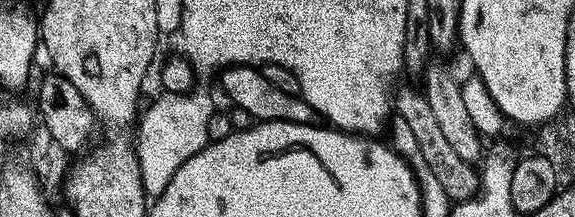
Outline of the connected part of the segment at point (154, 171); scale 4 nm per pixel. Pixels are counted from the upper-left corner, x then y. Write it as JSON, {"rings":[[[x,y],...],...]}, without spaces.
{"rings":[[[192,90],[188,93],[164,92],[161,95],[161,100],[154,101],[149,106],[148,113],[145,116],[143,113],[142,119],[139,121],[140,133],[137,134],[136,140],[134,139],[134,147],[136,157],[140,159],[140,177],[145,197],[160,196],[162,190],[166,190],[166,186],[170,186],[170,178],[174,178],[174,174],[178,174],[178,166],[182,166],[182,162],[186,162],[186,158],[194,158],[194,154],[198,154],[204,149],[205,144],[209,143],[208,123],[212,117],[214,105],[212,105],[210,97],[203,96],[198,91]]]}

